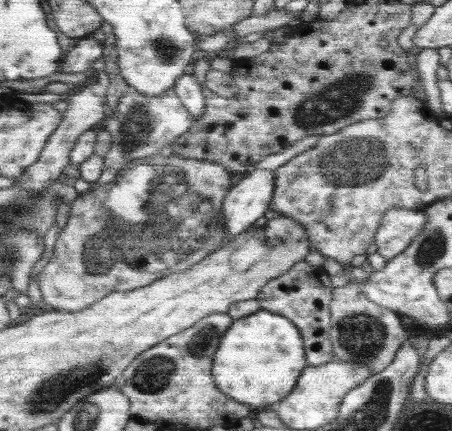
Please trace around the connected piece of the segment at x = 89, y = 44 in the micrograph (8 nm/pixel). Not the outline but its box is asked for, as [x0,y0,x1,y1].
[59,35,103,73]

